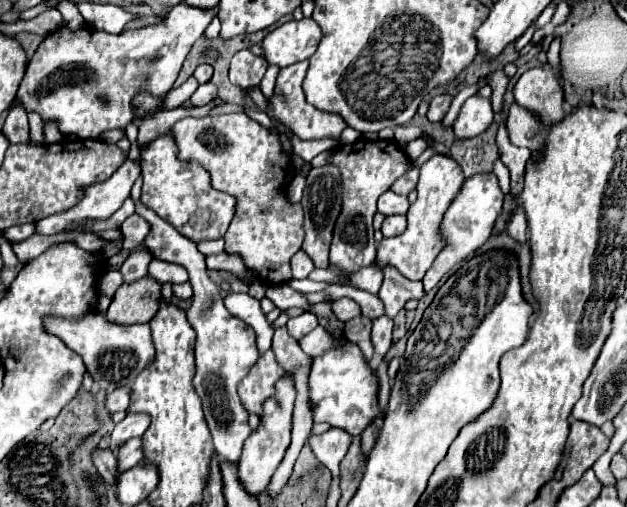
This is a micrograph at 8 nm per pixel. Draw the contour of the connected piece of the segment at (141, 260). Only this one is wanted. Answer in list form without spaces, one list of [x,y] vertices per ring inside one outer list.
[[[141,248],[141,250],[137,250],[137,252],[133,252],[127,260],[125,260],[125,264],[121,266],[121,274],[123,274],[123,278],[125,278],[125,282],[131,282],[131,280],[139,280],[141,276],[147,276],[147,266],[149,266],[149,260],[151,260],[153,256],[145,250],[145,248]]]

